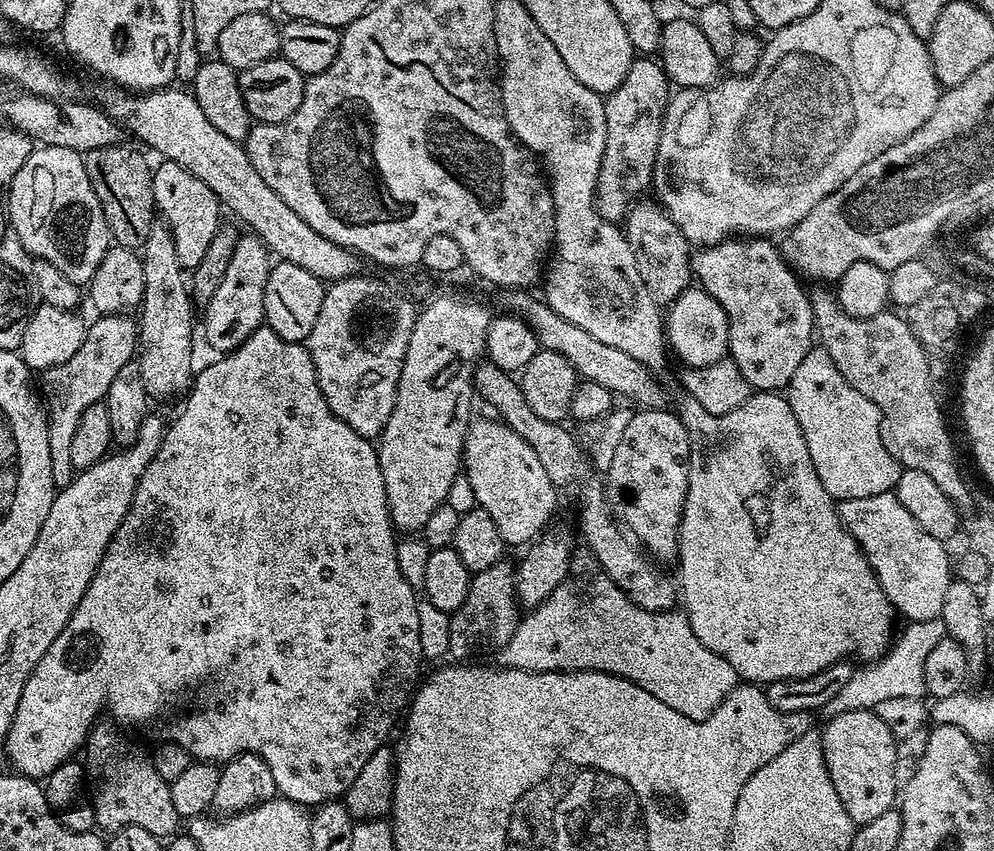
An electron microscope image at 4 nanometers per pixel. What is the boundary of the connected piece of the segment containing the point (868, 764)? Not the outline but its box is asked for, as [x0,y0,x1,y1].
[820,710,898,826]

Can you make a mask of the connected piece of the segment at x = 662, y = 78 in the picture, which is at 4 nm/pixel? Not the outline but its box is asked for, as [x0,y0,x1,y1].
[596,58,669,221]

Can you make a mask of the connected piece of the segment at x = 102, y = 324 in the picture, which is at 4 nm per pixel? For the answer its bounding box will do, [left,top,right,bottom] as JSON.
[42,314,138,489]

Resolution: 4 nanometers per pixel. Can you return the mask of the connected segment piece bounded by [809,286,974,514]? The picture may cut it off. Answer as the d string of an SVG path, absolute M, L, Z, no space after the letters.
M815 288L818 289L809 293L809 300L821 347L830 354L846 382L878 406L882 444L890 456L903 469L930 474L958 512L966 514L971 511L974 508L971 487L958 468L956 450L932 388L931 361L910 323L890 310L874 318L856 319L845 311L831 289Z

